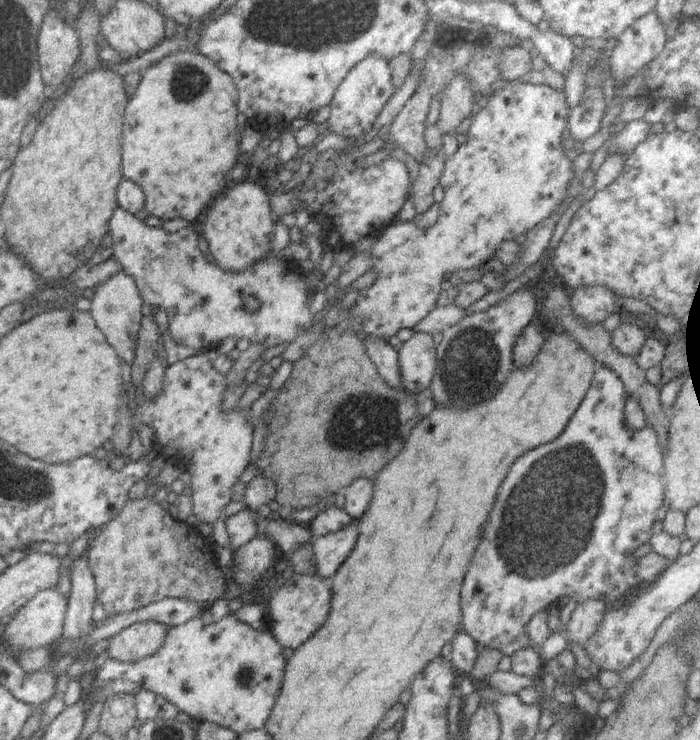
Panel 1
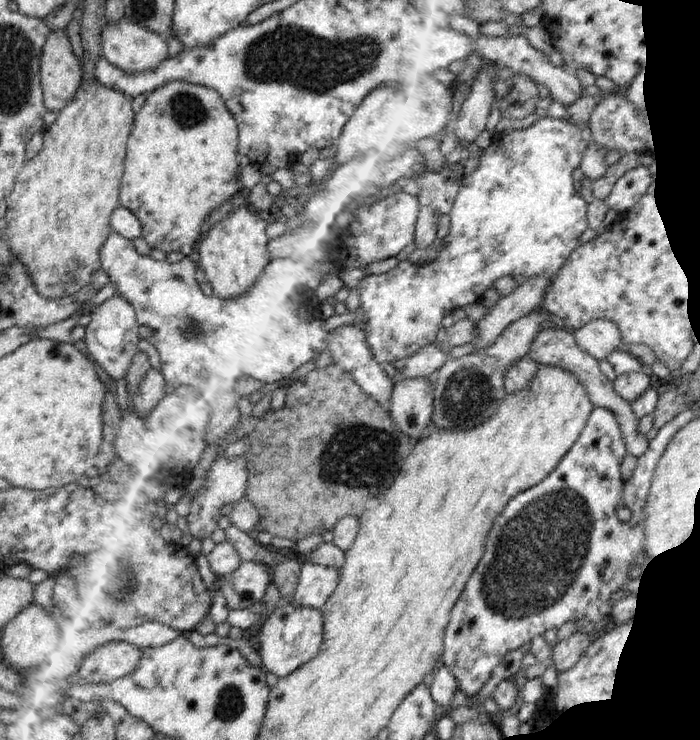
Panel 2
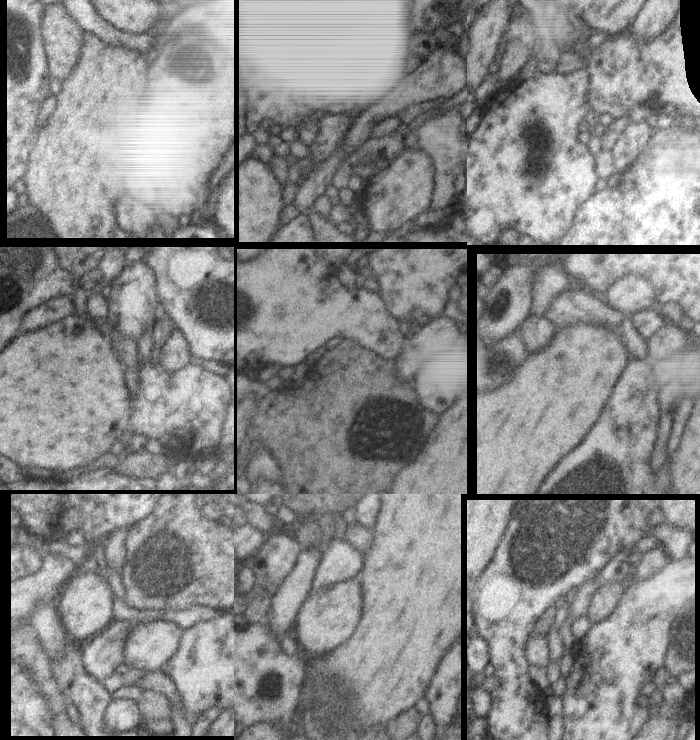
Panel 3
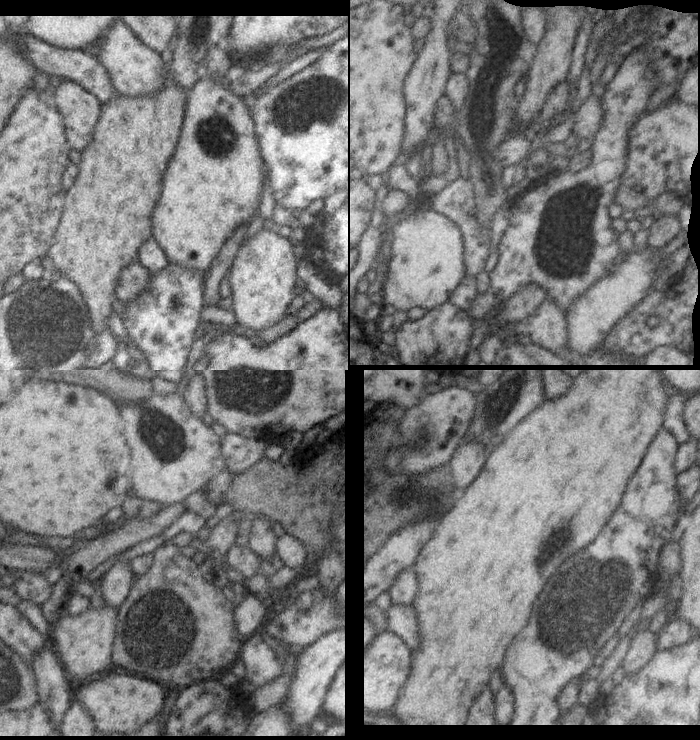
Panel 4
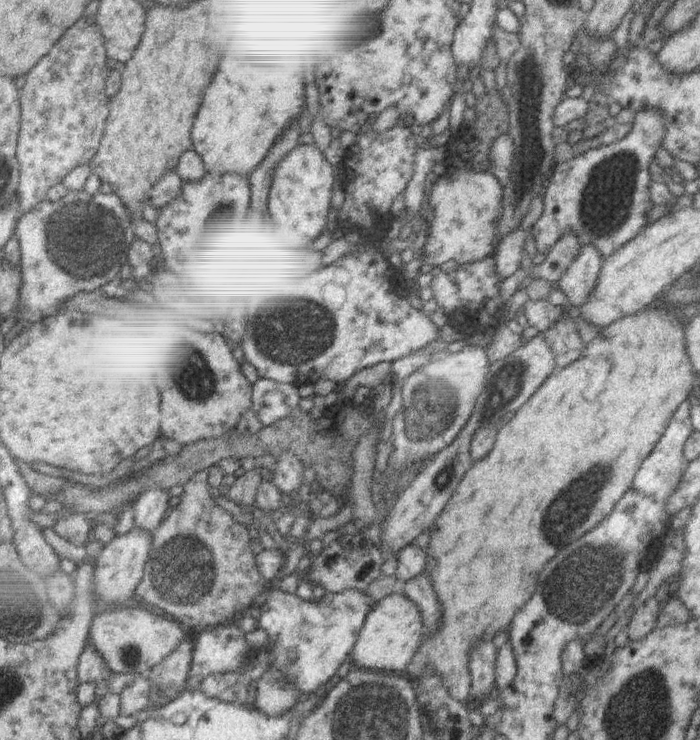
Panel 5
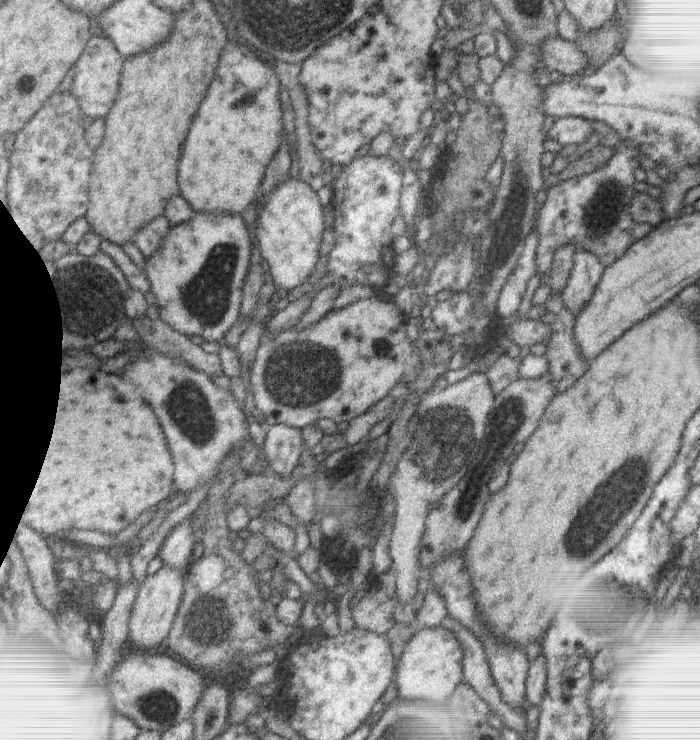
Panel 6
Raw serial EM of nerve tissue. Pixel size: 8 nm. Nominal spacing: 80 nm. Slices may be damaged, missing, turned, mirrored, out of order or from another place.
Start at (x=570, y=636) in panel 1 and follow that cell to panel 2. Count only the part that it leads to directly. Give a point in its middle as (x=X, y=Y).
(x=567, y=654)

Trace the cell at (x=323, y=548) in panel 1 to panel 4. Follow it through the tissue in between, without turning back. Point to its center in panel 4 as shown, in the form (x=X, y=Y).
(x=316, y=667)

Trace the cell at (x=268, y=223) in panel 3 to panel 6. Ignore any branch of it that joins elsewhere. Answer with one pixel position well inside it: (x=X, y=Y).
(x=290, y=224)

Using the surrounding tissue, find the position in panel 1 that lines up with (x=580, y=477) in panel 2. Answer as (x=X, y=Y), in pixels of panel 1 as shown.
(x=587, y=435)

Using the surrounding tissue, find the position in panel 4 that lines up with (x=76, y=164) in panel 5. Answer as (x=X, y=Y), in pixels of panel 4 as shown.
(x=34, y=248)

